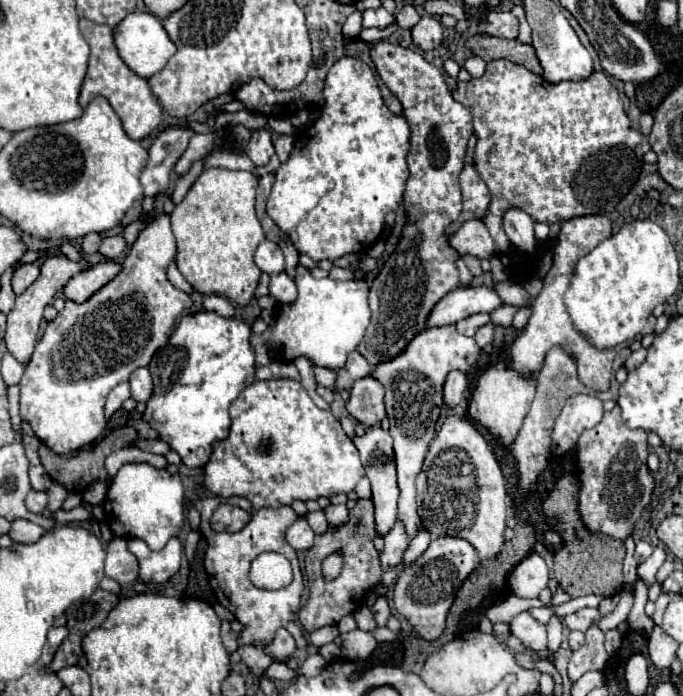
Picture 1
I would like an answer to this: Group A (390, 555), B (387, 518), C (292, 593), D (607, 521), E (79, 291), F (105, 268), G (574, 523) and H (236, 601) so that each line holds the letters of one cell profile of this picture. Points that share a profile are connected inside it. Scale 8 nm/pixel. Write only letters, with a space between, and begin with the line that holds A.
A
B
C H
D
E F
G

